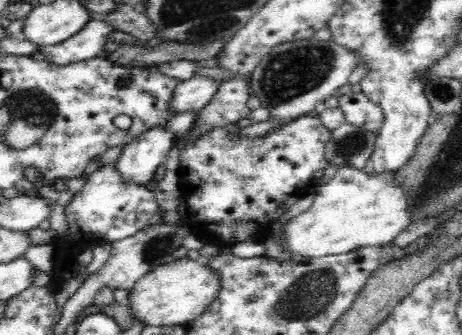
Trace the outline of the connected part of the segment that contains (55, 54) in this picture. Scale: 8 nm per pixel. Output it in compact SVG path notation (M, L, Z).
M103 17L90 18L74 36L58 44L44 46L40 52L50 64L66 65L101 56L103 45L116 31Z

